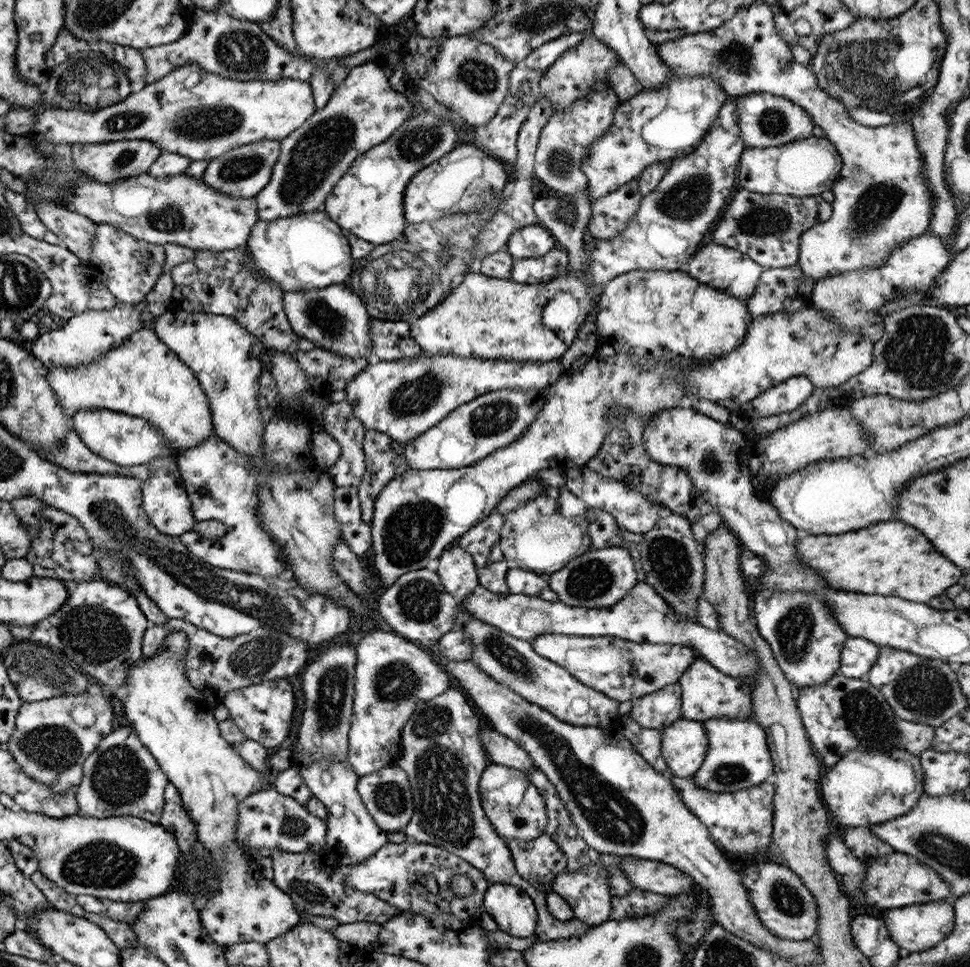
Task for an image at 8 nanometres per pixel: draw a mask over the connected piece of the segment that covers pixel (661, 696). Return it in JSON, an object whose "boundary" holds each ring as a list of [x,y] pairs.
{"boundary":[[[667,684],[661,690],[634,699],[628,714],[643,728],[662,730],[681,717],[680,698],[679,684]]]}

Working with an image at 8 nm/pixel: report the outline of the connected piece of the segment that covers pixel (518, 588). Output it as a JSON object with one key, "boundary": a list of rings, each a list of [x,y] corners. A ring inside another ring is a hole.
{"boundary":[[[509,566],[505,572],[505,585],[511,594],[533,596],[547,602],[558,601],[545,576],[515,566]]]}

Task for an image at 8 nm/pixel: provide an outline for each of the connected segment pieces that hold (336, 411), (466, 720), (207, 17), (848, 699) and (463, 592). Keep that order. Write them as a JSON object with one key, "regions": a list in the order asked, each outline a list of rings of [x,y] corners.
{"regions":[[[[339,402],[337,404],[331,403],[326,407],[320,409],[317,413],[319,417],[323,417],[323,428],[318,428],[314,423],[313,426],[316,430],[327,432],[339,445],[339,458],[337,462],[332,464],[327,469],[335,487],[353,487],[355,488],[361,482],[361,477],[365,472],[364,454],[362,449],[362,442],[366,430],[362,423],[353,415],[353,409],[349,402]]],[[[449,687],[443,694],[435,696],[425,703],[418,703],[414,707],[411,716],[401,728],[400,758],[395,762],[395,766],[406,774],[406,780],[413,795],[413,816],[409,818],[409,822],[402,832],[407,840],[441,847],[442,850],[463,859],[464,862],[479,870],[489,884],[507,884],[523,889],[528,898],[534,901],[533,905],[538,915],[532,938],[536,938],[540,942],[547,942],[578,937],[587,931],[587,927],[591,926],[583,924],[575,918],[560,921],[547,913],[545,893],[519,877],[504,841],[495,834],[484,815],[478,793],[479,776],[485,768],[485,754],[481,742],[479,742],[479,736],[477,736],[479,726],[479,718],[475,715],[473,706],[469,704],[467,695],[461,689]]],[[[194,7],[188,11],[190,27],[177,40],[158,47],[139,49],[139,54],[145,64],[144,81],[151,84],[167,73],[183,66],[185,63],[195,63],[205,72],[215,73],[238,81],[265,80],[295,77],[309,81],[309,76],[315,70],[315,61],[305,57],[297,57],[273,41],[266,32],[253,22],[231,18],[223,11],[206,12]]],[[[837,673],[825,683],[801,687],[795,693],[796,707],[803,728],[822,769],[835,764],[849,749],[893,752],[906,750],[913,756],[919,756],[925,749],[931,748],[934,730],[895,716],[883,694],[864,678],[848,679]]],[[[456,544],[439,554],[435,572],[445,592],[457,602],[463,596],[469,596],[478,585],[471,555]]]]}

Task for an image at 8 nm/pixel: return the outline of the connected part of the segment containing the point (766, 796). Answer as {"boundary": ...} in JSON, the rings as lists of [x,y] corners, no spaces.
{"boundary":[[[667,773],[667,779],[681,795],[681,801],[687,805],[687,809],[703,823],[711,839],[727,856],[732,855],[736,858],[763,853],[770,846],[774,794],[770,778],[757,786],[723,794],[699,788],[691,778],[677,778]]]}

